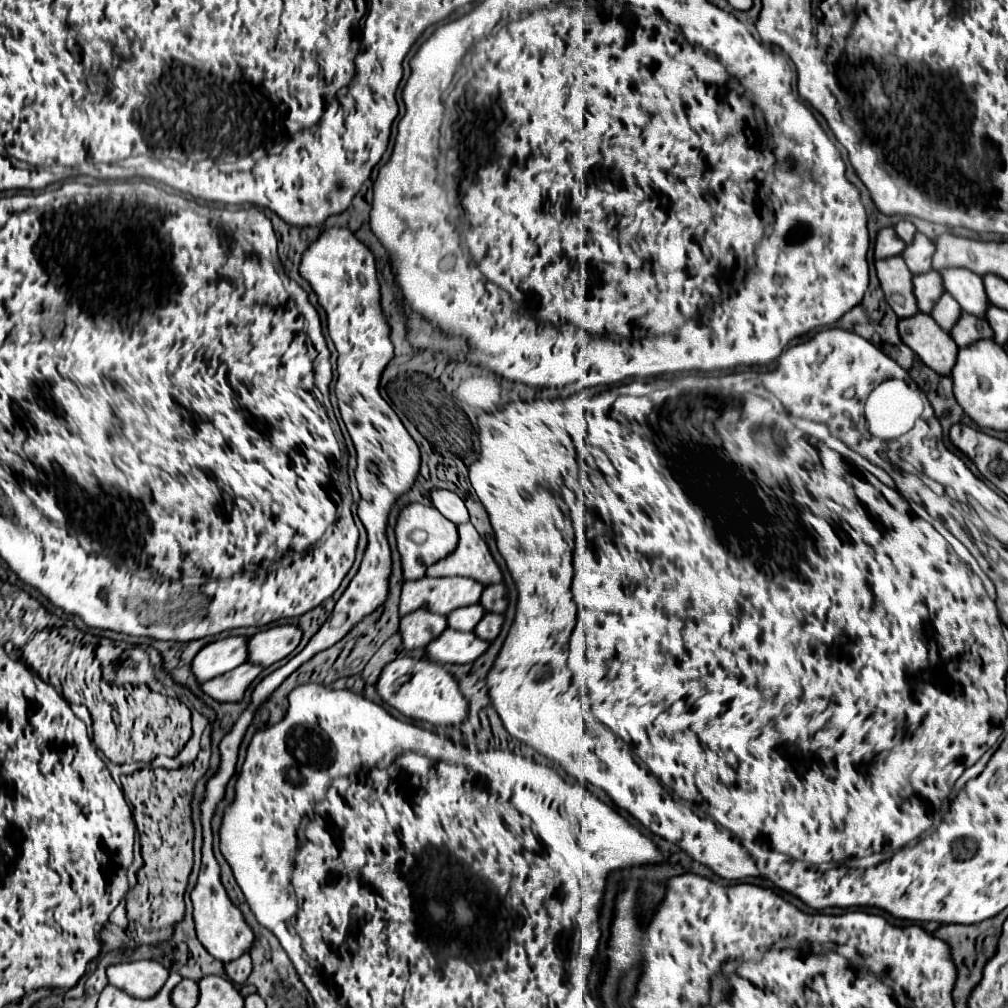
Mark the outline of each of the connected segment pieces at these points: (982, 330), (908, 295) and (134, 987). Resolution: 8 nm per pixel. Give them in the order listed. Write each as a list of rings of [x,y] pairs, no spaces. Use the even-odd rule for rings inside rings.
[[[963,311],[957,319],[957,325],[953,325],[953,329],[949,331],[949,335],[957,343],[957,347],[967,347],[969,343],[975,343],[977,339],[993,337],[993,331],[985,319],[979,319]]]
[[[901,257],[877,259],[875,269],[885,293],[885,301],[895,311],[895,315],[899,319],[915,315],[917,303],[913,303],[913,273],[905,267],[905,261]]]
[[[151,959],[117,963],[117,965],[107,967],[107,979],[113,987],[141,999],[147,999],[149,995],[157,995],[167,975],[169,971],[165,971],[161,963],[151,961]]]

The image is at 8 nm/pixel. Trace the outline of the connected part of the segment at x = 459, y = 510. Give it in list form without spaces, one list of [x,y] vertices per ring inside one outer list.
[[[443,489],[431,491],[431,503],[443,517],[453,521],[455,525],[469,521],[469,513],[465,509],[465,503],[461,503],[461,499],[457,495],[453,495],[451,491],[443,491]]]

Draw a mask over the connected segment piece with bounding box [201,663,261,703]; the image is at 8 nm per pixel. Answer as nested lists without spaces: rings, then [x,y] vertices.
[[[243,663],[237,669],[219,675],[207,683],[201,685],[201,691],[215,699],[217,703],[237,703],[243,699],[245,689],[251,685],[251,681],[261,673],[259,665]]]

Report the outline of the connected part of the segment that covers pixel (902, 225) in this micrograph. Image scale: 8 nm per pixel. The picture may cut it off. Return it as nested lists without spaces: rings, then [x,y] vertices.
[[[897,221],[893,225],[895,233],[899,235],[899,239],[905,241],[905,245],[909,245],[913,241],[913,235],[915,235],[915,225],[911,221]]]

